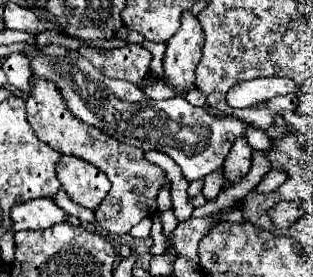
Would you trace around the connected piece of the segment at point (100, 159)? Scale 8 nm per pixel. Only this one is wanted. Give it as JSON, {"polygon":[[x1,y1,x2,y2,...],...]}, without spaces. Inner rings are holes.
{"polygon":[[38,76,30,78,26,110,28,110,28,122,42,142,54,146,62,154,74,154,78,158,84,158,86,162,100,168,112,182,108,196,96,208,96,218,102,228,106,228,108,232,114,232,114,234,126,234,142,218,154,216,158,190,162,184,166,184,166,174,162,168,146,162,146,158,140,150,124,146,122,142,106,136,104,132,100,132,98,128,94,128,90,124,82,124,66,108,66,102,62,100,62,92,58,92,58,88,54,88,54,84,50,84,46,80,38,80]]}

